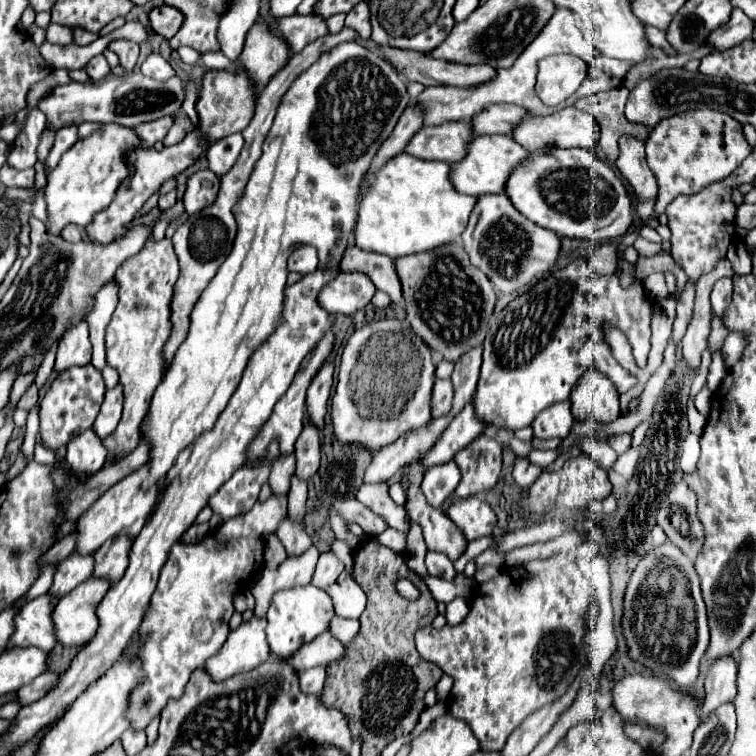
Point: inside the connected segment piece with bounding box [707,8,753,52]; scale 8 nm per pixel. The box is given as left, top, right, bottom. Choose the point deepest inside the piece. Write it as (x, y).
(739, 27)

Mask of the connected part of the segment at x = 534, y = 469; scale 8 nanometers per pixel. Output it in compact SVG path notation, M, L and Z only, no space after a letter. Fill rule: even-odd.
M527 458L515 460L513 478L515 478L517 486L531 486L531 482L535 482L535 478L539 478L541 472L543 472L543 468L539 468L537 464L531 464Z

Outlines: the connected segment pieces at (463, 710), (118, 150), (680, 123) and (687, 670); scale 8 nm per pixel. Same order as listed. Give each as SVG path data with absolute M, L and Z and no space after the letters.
M567 552L547 560L531 560L499 572L487 584L479 584L471 598L471 610L457 626L445 624L441 630L425 626L415 634L415 644L423 660L437 664L453 678L449 712L467 722L483 752L503 750L511 730L539 706L555 700L567 690L571 678L589 662L583 654L583 614L593 602L593 588Z
M105 124L103 132L79 140L63 154L59 166L47 174L47 186L43 190L47 202L47 234L61 236L61 230L67 224L85 228L87 224L91 224L97 212L105 210L111 204L119 182L123 182L131 172L127 162L123 162L123 154L131 150L131 146L141 146L131 128Z
M711 108L687 110L659 122L647 138L647 164L659 182L655 216L665 212L667 204L679 194L697 194L703 186L727 178L739 162L751 152L743 136L743 126L729 114Z
M671 542L653 548L643 556L643 560L633 570L625 596L623 596L623 618L621 618L623 636L629 648L629 658L641 662L643 666L651 668L657 676L667 676L675 680L677 686L687 688L699 676L699 664L709 644L709 626L707 626L707 612L705 602L699 590L699 576L693 568L693 562Z

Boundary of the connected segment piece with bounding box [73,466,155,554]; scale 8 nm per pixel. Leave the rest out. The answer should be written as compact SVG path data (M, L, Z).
M141 466L133 474L129 474L115 486L111 486L97 502L93 502L89 506L87 512L83 512L77 518L73 534L75 534L75 542L77 542L75 550L79 554L93 554L105 540L109 540L117 534L127 534L129 538L135 538L141 532L143 522L147 520L147 514L151 512L151 506L155 506L155 486L151 486L151 490L147 490L147 494L143 494L139 490L139 482L143 482L143 478L147 478L147 470L143 470L143 466Z

